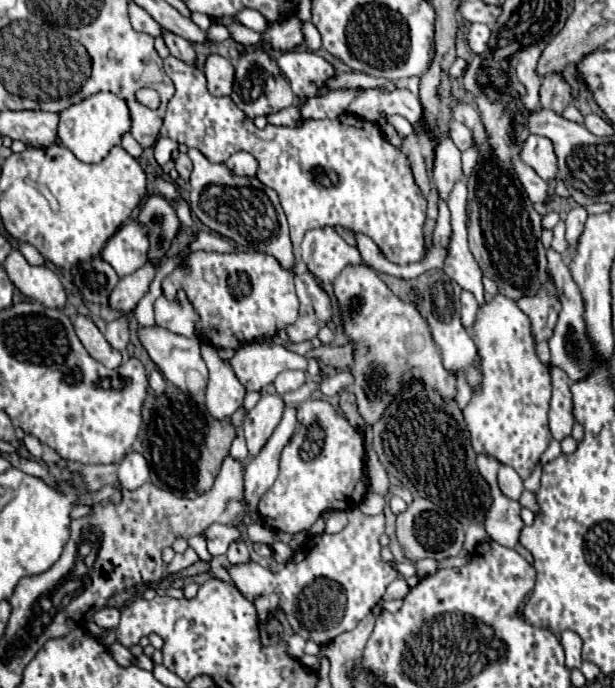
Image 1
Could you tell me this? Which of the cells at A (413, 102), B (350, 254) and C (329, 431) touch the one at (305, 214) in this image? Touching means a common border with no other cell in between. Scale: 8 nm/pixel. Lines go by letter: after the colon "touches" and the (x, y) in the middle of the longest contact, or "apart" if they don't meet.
A: touches (361, 118)
B: touches (311, 229)
C: apart

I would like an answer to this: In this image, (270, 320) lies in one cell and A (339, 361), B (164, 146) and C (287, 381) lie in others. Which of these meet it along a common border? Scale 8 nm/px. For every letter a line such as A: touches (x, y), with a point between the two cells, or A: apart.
A: apart
B: apart
C: apart

